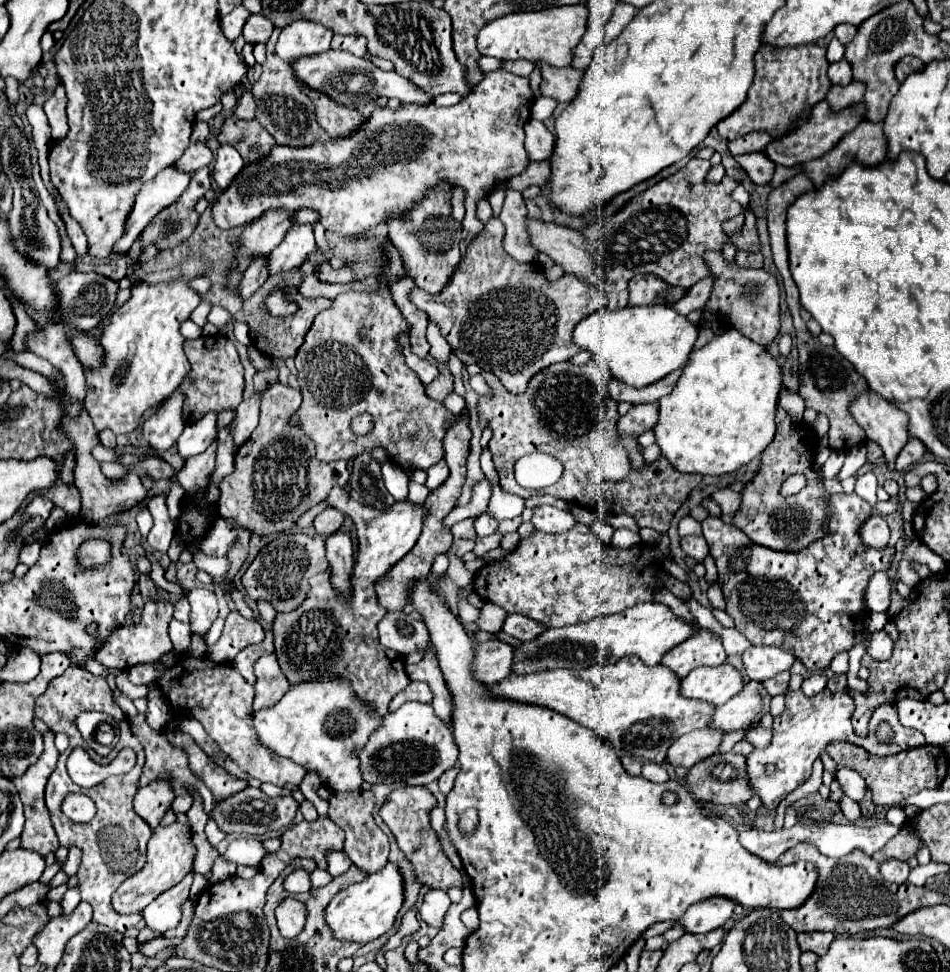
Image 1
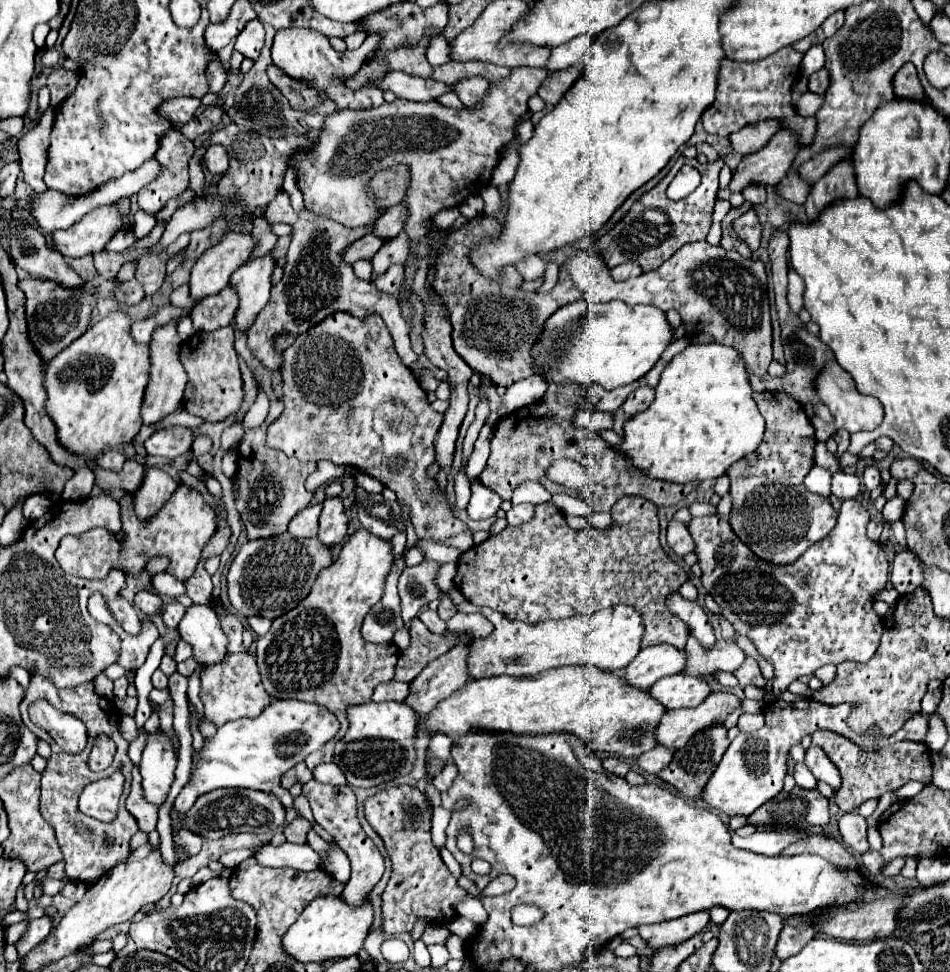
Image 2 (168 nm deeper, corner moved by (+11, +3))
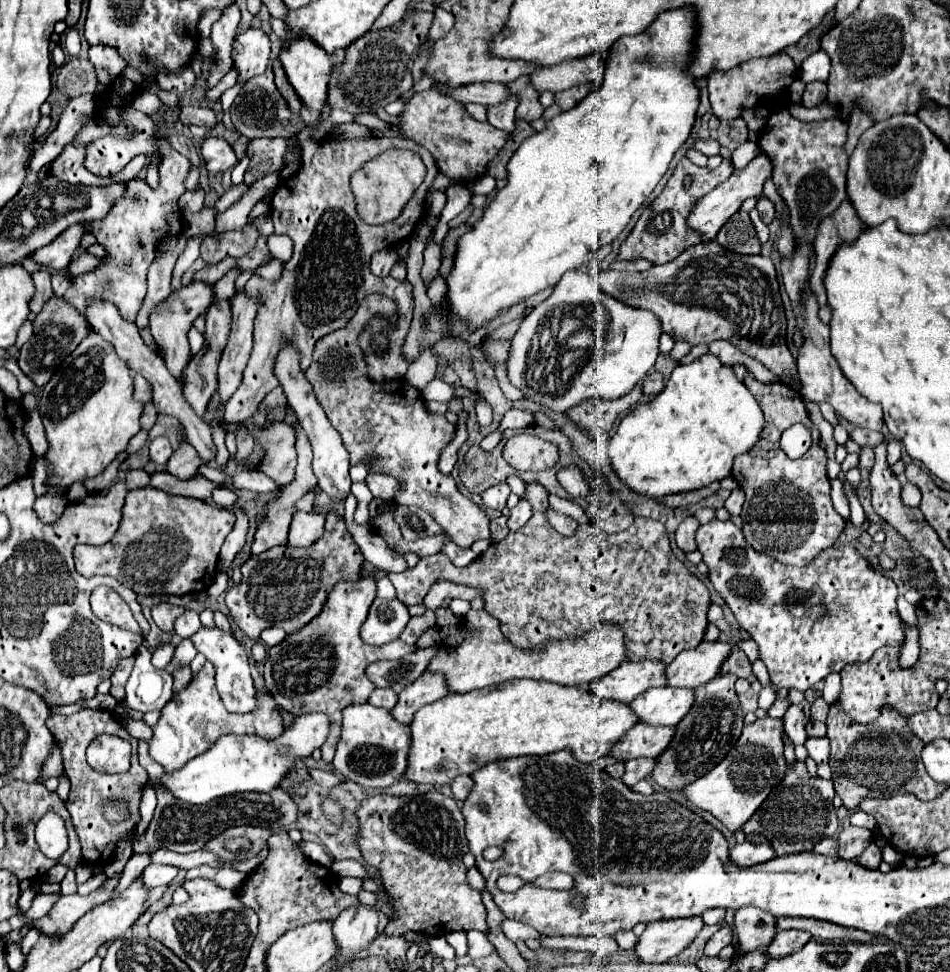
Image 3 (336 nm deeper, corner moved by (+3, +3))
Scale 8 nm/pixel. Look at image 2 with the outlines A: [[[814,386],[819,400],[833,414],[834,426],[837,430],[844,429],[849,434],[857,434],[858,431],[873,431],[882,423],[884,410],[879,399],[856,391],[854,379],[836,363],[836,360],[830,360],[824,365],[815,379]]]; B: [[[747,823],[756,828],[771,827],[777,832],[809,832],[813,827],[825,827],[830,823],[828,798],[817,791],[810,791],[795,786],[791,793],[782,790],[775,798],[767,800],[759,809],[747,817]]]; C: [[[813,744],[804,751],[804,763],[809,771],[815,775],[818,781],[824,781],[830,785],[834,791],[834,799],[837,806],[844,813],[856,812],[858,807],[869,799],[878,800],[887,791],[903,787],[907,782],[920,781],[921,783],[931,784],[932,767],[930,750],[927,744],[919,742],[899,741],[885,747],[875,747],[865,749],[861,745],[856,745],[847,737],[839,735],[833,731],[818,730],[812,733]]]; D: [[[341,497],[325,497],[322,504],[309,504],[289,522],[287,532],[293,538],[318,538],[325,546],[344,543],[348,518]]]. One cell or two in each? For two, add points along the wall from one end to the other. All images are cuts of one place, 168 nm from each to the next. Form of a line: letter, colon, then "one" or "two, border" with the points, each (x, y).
A: one
B: one
C: two, border (813, 744), (816, 744), (826, 754), (839, 772), (840, 782), (835, 790)
D: two, border (322, 504), (318, 516), (317, 537)

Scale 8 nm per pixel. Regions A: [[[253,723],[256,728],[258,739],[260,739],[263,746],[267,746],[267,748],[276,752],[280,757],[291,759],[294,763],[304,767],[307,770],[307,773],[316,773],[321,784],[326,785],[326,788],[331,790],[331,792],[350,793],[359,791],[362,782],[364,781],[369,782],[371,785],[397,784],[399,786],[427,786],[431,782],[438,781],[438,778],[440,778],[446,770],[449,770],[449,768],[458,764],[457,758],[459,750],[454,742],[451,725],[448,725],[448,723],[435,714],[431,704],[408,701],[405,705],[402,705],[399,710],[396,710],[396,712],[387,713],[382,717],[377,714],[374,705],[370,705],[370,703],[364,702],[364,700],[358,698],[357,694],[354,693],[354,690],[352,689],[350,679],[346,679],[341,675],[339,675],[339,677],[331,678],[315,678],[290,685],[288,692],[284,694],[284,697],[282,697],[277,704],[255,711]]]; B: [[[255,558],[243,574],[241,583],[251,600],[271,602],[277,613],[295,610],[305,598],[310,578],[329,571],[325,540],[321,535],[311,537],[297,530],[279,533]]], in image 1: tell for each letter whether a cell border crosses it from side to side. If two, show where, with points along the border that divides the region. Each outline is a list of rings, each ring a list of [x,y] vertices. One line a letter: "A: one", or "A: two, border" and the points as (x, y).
A: two, border (383, 717), (379, 726), (358, 754), (361, 776), (365, 780)
B: one

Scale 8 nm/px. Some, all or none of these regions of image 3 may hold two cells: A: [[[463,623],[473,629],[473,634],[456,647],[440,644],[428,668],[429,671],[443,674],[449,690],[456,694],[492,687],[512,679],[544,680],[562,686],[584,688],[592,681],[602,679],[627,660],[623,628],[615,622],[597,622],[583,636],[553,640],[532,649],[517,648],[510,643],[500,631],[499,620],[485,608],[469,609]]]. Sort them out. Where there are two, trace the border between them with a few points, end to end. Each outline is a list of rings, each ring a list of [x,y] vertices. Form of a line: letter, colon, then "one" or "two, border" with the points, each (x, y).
A: one

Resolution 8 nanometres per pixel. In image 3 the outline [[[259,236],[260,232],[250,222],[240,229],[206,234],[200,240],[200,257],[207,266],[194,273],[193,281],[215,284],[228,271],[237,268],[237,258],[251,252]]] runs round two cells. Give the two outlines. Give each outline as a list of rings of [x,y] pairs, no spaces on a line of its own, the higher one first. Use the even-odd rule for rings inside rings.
[[[250,222],[240,229],[206,234],[200,240],[200,257],[207,266],[215,266],[225,258],[243,257],[252,251],[259,236]]]
[[[225,258],[222,262],[215,264],[215,266],[206,266],[201,270],[197,270],[192,277],[194,280],[202,280],[212,284],[219,281],[223,275],[237,268],[237,258]]]

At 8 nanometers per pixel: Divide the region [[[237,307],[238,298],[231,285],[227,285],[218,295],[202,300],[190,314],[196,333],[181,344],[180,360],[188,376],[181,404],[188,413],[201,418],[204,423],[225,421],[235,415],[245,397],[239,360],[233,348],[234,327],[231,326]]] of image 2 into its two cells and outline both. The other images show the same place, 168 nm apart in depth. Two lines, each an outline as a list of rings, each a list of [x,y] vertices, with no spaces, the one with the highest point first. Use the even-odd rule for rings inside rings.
[[[231,285],[218,295],[207,297],[194,306],[190,319],[196,332],[212,332],[231,325],[234,321],[238,298]]]
[[[228,325],[212,332],[196,332],[182,342],[180,360],[188,376],[188,383],[181,404],[191,415],[201,418],[204,423],[225,421],[235,415],[243,403],[243,379],[234,344],[234,327]]]

